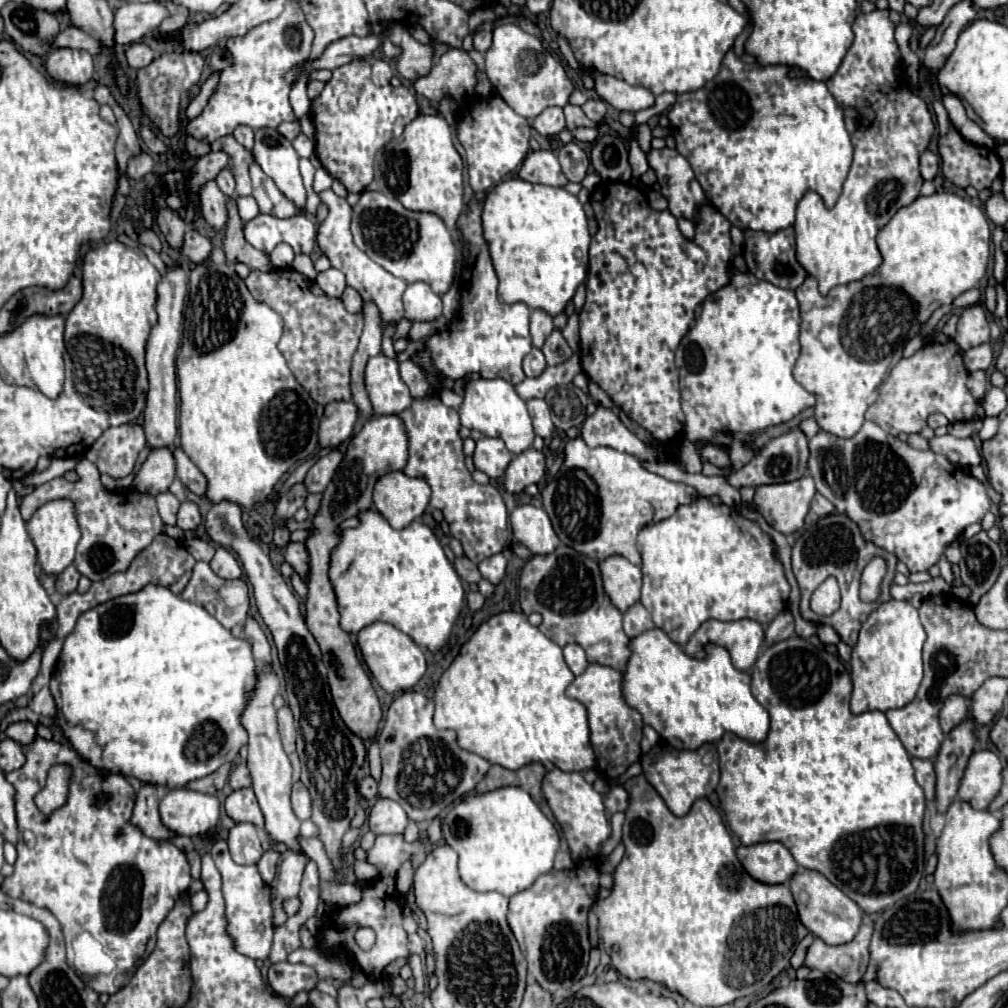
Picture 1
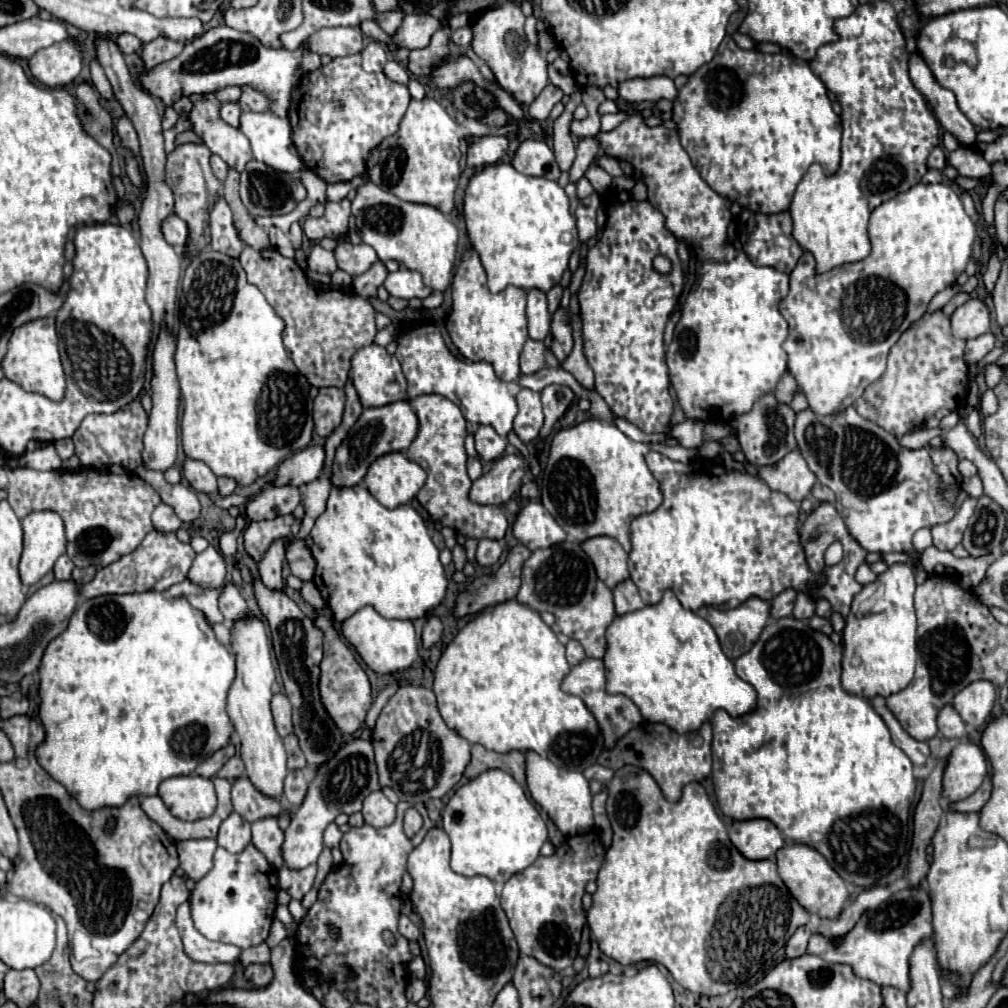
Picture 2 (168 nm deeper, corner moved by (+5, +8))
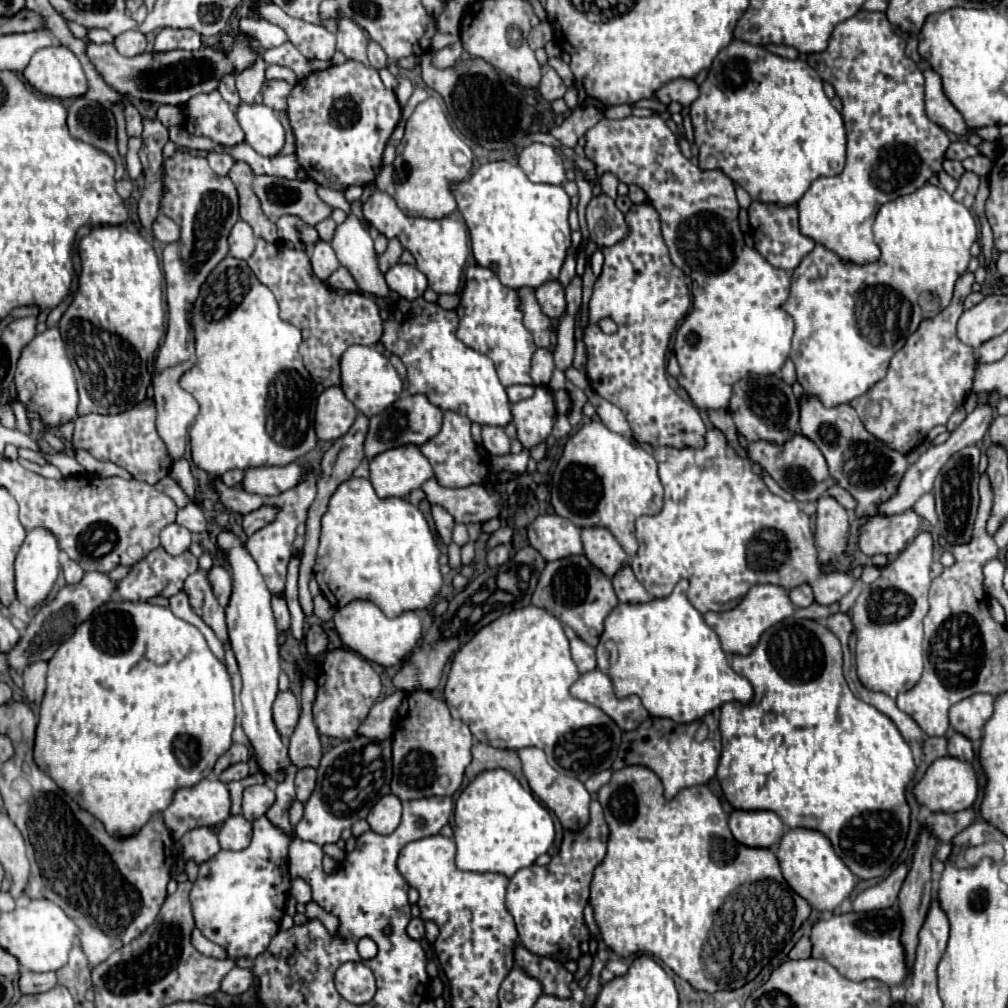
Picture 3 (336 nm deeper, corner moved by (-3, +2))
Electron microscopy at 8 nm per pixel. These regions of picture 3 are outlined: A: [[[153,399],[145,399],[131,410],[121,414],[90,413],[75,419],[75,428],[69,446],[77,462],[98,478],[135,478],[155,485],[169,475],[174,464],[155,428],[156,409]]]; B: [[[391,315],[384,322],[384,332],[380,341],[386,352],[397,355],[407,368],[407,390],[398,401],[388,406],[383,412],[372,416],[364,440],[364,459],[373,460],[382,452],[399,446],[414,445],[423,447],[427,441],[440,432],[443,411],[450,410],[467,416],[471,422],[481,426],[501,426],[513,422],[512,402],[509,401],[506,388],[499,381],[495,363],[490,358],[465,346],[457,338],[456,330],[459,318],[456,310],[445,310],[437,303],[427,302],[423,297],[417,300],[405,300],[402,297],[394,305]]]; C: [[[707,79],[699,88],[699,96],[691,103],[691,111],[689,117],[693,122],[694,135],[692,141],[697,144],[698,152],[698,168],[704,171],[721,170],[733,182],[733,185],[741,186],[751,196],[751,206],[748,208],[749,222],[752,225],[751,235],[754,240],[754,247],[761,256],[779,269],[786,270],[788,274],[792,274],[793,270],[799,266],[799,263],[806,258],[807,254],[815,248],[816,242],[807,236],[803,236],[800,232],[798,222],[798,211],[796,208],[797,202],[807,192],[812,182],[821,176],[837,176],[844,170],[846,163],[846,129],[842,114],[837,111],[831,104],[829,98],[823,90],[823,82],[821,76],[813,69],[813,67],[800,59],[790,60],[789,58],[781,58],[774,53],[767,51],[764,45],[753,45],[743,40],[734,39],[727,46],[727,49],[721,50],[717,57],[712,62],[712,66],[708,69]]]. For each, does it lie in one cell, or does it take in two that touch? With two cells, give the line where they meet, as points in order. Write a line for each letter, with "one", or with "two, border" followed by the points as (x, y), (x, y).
A: two, border (72, 450), (74, 448), (84, 449), (96, 459), (113, 461), (132, 476)
B: two, border (406, 393), (421, 393), (442, 411)
C: two, border (753, 201), (775, 203), (782, 206), (795, 205)

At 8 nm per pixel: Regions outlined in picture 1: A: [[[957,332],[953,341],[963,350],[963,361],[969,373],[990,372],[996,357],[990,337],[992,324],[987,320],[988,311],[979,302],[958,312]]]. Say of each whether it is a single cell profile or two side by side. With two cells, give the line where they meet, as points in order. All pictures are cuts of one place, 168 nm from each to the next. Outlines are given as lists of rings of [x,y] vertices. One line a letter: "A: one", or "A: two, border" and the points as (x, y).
A: two, border (991, 340), (983, 341), (963, 351)

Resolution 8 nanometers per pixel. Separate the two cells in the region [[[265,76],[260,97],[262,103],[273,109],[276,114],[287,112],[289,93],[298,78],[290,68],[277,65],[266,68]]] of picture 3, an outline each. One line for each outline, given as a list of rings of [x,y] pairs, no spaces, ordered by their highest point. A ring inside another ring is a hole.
[[[272,65],[265,70],[266,79],[286,79],[290,84],[298,82],[298,78],[290,68]]]
[[[264,79],[260,99],[276,114],[287,112],[288,97],[293,88],[294,84],[290,84],[286,79]]]

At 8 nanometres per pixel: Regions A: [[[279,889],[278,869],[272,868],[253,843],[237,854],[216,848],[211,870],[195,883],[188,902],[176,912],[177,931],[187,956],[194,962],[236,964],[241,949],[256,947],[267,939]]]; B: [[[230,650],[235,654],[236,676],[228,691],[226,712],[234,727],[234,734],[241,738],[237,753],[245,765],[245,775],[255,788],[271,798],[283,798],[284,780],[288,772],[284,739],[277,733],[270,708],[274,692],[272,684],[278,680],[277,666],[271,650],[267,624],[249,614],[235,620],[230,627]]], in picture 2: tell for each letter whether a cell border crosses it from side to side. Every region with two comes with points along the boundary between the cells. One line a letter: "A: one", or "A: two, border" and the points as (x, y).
A: two, border (188, 900), (192, 923), (207, 938), (231, 943), (240, 949)
B: one

